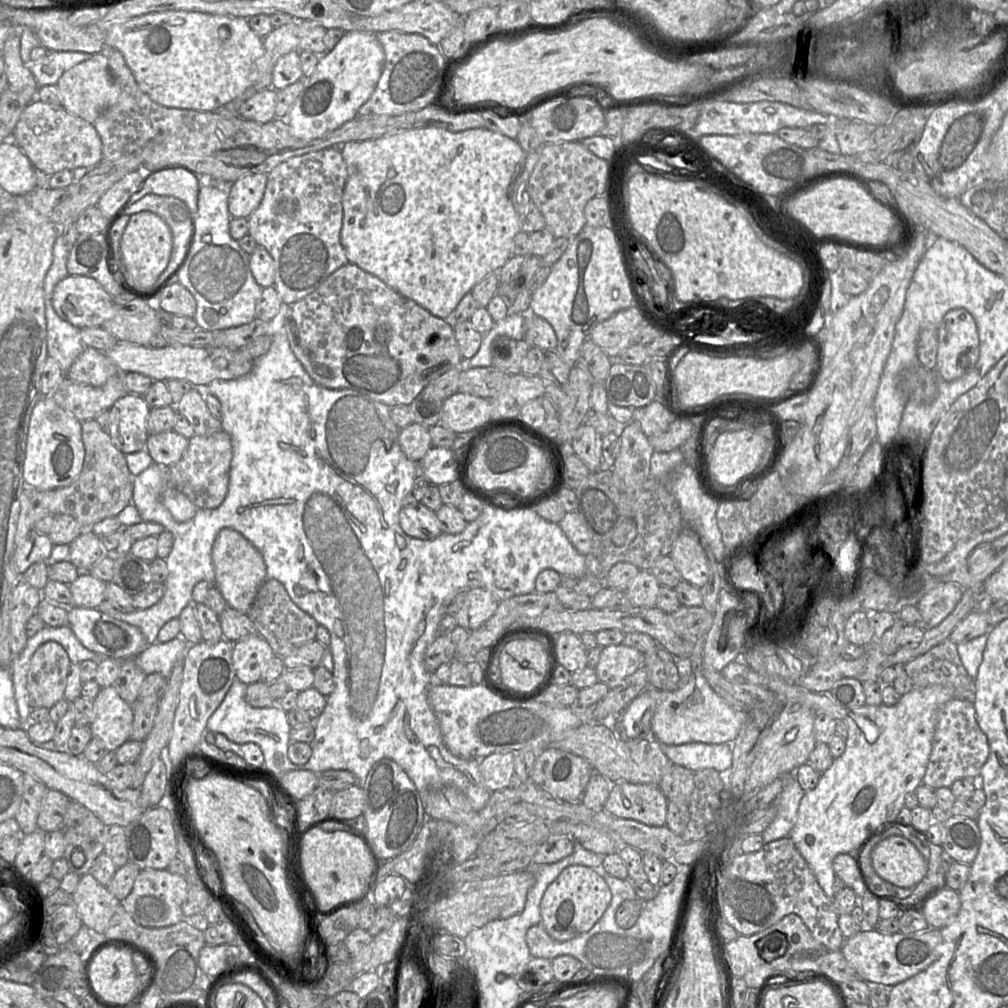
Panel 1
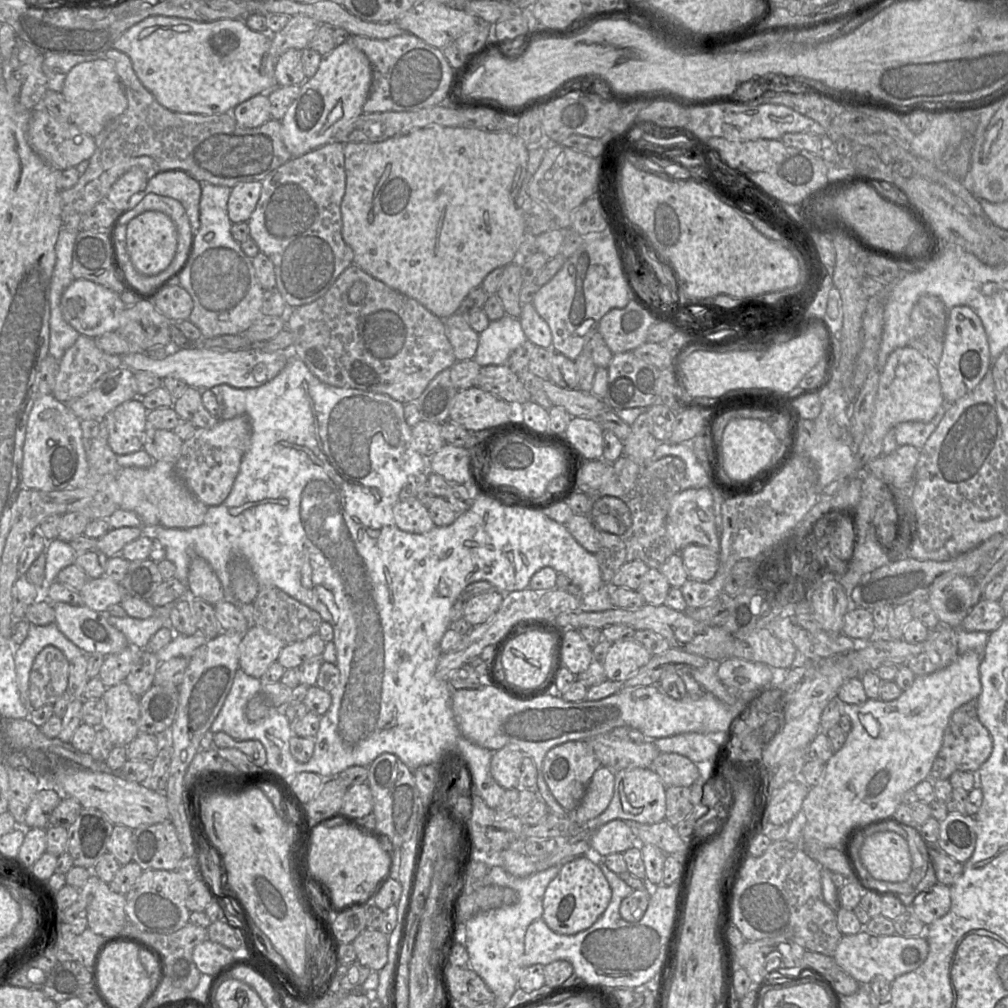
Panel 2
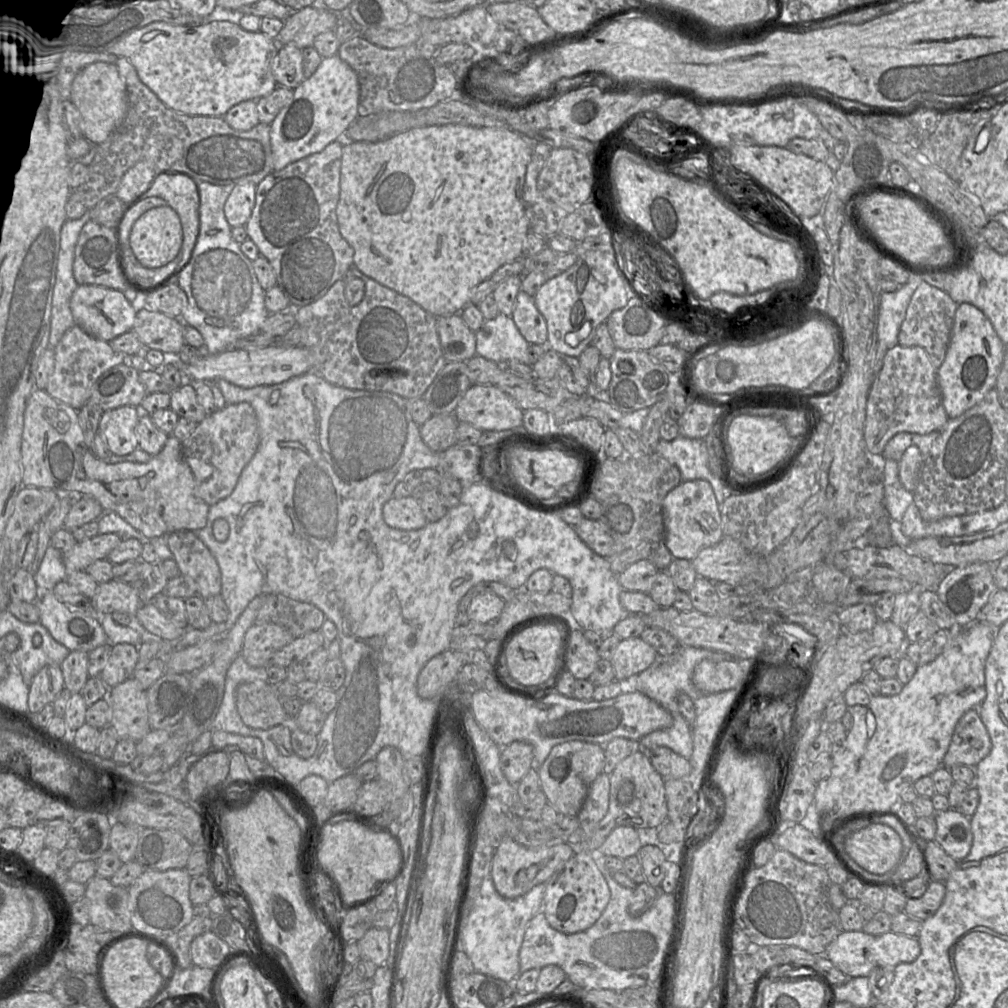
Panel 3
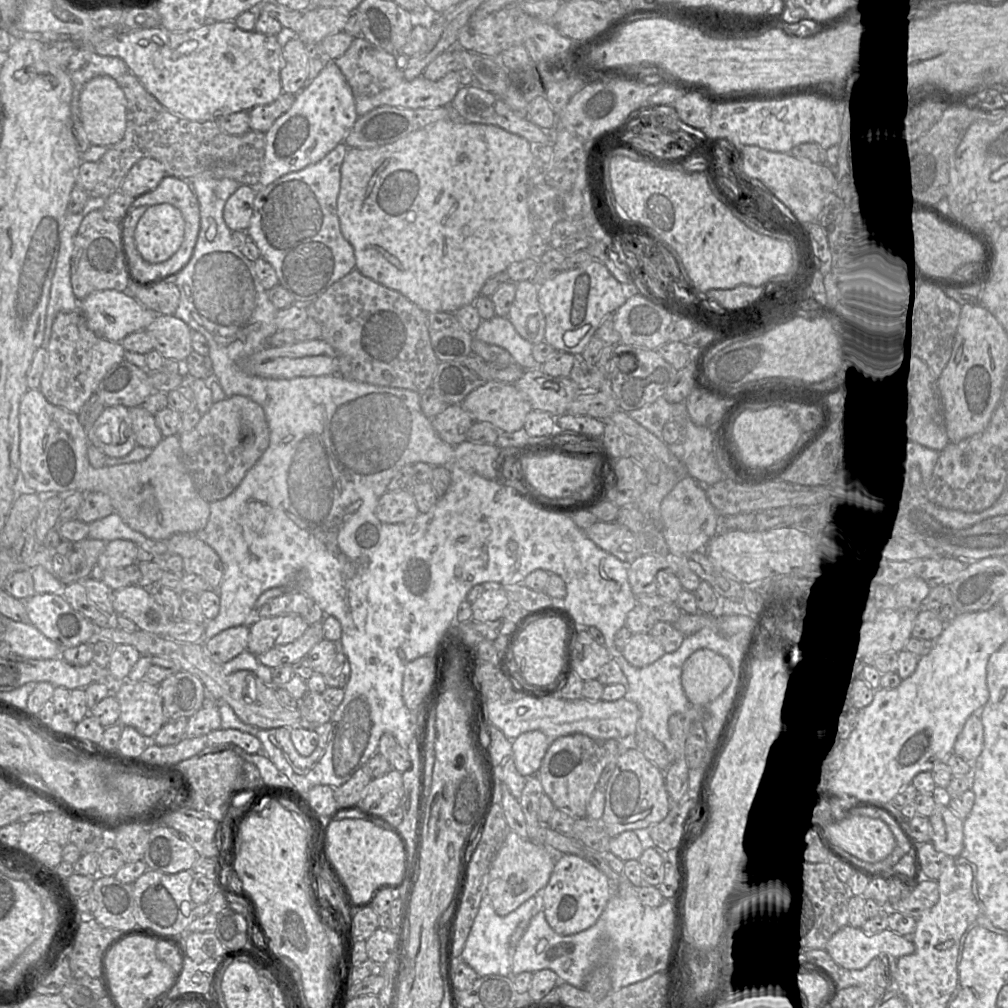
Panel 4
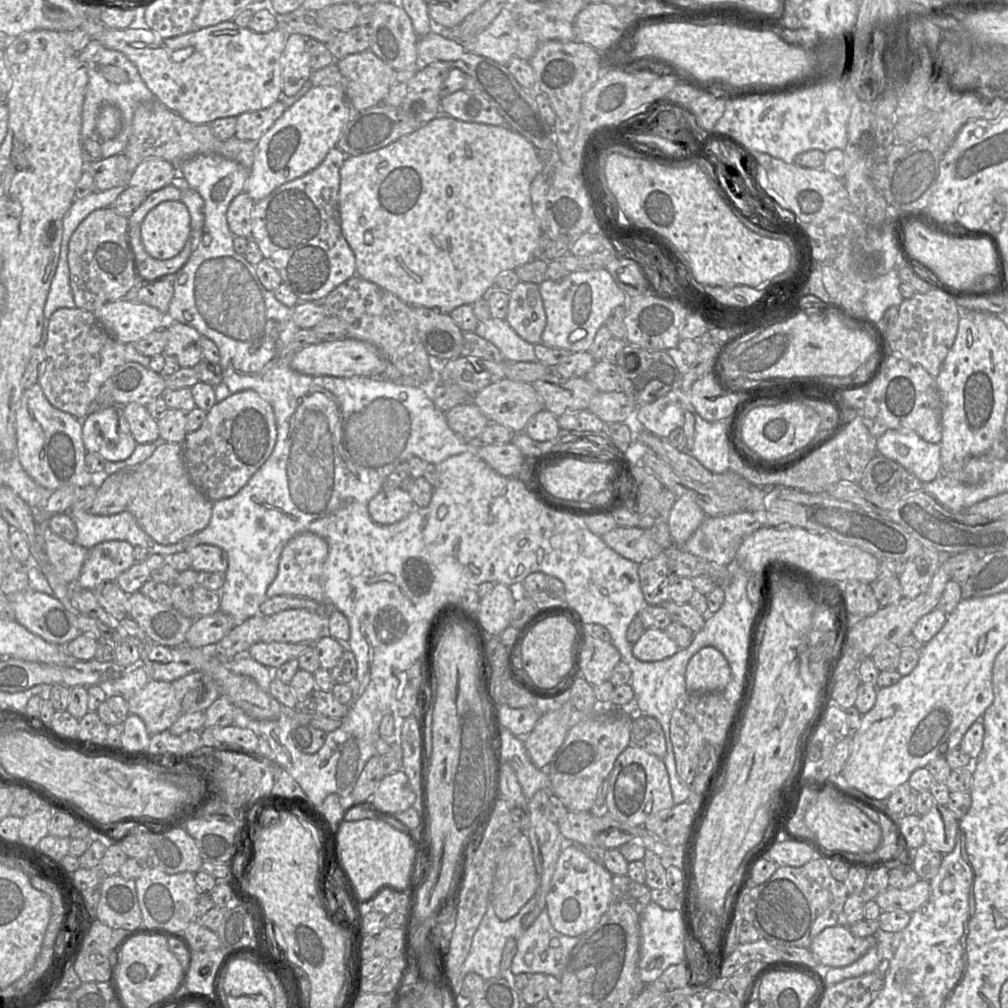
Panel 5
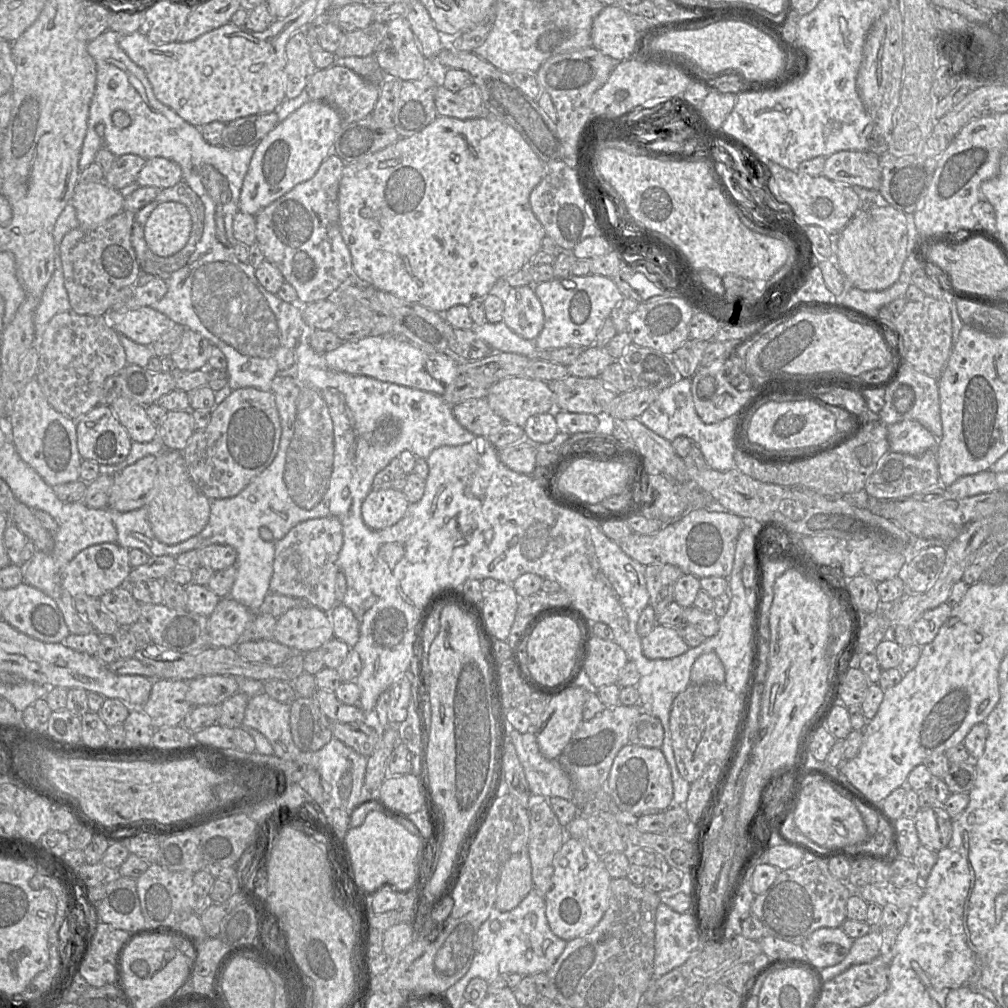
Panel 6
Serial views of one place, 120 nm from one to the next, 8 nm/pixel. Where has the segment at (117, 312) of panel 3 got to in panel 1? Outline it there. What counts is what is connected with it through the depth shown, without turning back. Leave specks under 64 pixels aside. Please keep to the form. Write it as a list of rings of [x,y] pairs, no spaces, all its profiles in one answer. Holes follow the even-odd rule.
[[[68,275],[54,287],[52,306],[62,320],[83,329],[102,326],[113,316],[115,303],[114,297],[110,296],[94,278]]]

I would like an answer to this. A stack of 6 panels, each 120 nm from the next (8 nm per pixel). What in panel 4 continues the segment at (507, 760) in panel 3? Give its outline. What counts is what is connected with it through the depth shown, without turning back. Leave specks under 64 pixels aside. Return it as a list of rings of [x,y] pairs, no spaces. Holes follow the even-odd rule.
[[[538,730],[522,733],[514,739],[512,751],[518,773],[524,777],[536,775],[549,746],[548,738]]]

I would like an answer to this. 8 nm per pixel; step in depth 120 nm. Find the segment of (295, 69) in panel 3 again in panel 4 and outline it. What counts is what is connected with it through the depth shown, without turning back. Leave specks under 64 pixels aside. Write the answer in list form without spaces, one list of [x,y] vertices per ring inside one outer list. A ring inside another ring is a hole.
[[[298,37],[282,47],[281,88],[284,93],[298,94],[308,80],[308,55],[305,43]]]

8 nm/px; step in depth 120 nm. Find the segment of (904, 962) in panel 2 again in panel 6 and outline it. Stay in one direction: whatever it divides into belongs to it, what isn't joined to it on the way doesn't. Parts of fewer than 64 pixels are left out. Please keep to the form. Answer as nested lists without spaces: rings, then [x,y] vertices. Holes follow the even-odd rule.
[[[822,927],[812,932],[802,943],[808,961],[818,969],[840,963],[849,953],[853,939],[841,927]]]

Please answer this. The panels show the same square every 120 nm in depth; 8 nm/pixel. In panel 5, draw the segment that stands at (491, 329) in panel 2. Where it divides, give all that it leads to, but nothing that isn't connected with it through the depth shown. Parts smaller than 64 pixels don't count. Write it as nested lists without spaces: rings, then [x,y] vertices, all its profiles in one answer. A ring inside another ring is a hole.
[[[505,319],[480,321],[474,333],[495,345],[506,362],[537,361],[534,345],[520,338]]]

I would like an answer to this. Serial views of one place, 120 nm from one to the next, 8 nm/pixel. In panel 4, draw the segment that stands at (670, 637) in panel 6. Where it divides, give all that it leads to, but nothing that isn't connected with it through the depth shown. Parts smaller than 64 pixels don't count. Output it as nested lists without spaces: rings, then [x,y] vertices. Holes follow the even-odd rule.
[[[650,633],[633,634],[621,651],[624,658],[637,668],[646,667],[666,654],[660,642]]]

